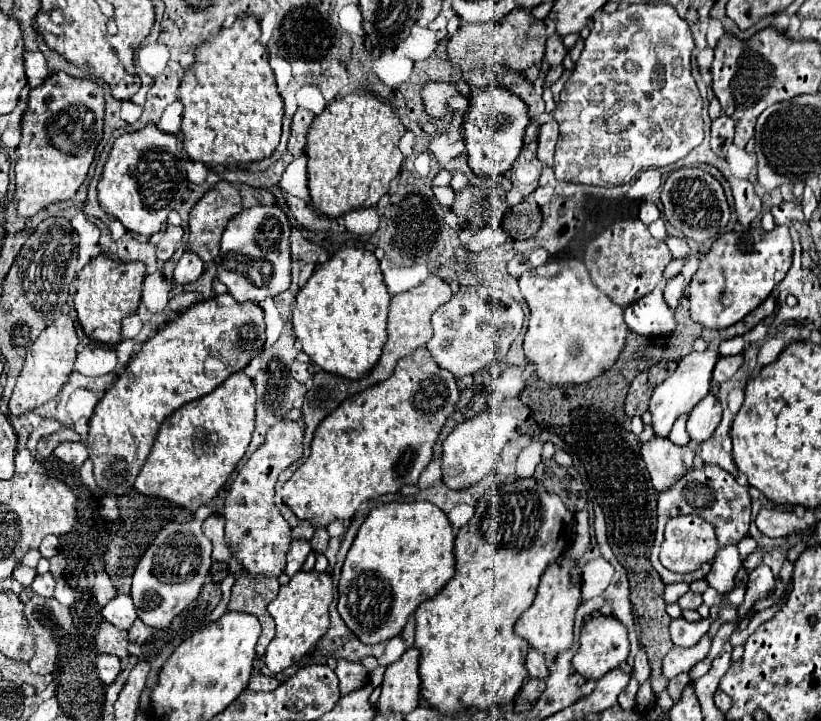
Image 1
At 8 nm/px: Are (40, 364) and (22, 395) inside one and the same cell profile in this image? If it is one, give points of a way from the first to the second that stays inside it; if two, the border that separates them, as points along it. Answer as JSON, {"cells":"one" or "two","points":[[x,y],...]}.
{"cells":"one","points":[[33,380]]}

